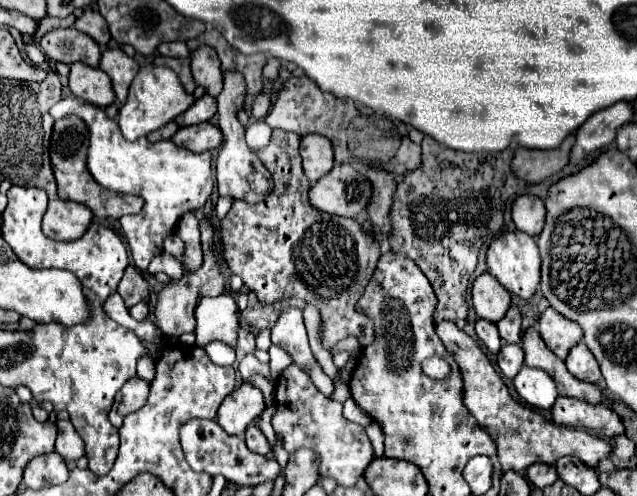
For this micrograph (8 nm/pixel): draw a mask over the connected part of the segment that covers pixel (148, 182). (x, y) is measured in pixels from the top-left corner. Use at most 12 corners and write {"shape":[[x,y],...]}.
{"shape":[[67,98],[89,126],[87,168],[145,208],[121,226],[145,272],[185,212],[213,192],[211,152],[123,140],[115,120]]}

